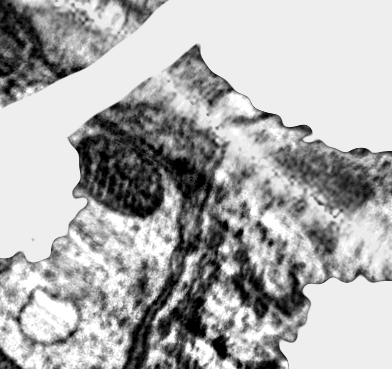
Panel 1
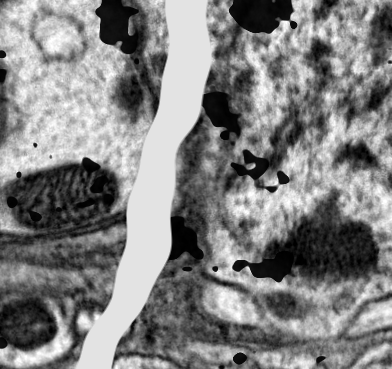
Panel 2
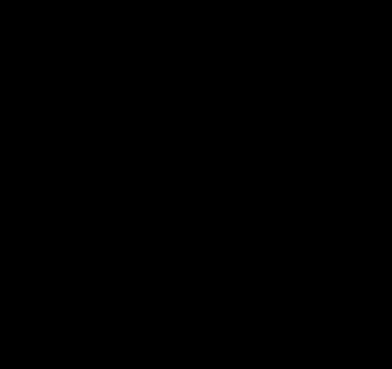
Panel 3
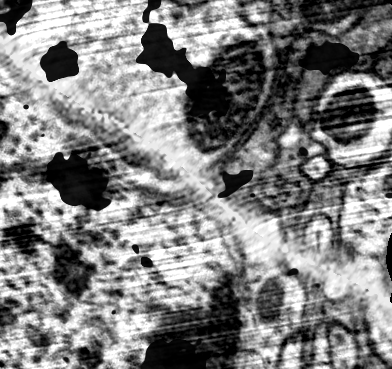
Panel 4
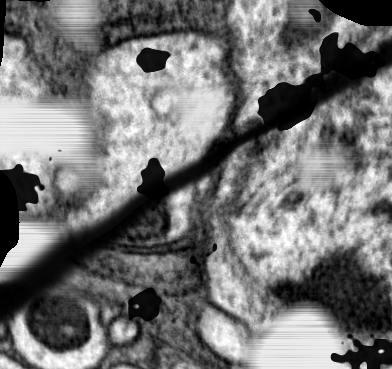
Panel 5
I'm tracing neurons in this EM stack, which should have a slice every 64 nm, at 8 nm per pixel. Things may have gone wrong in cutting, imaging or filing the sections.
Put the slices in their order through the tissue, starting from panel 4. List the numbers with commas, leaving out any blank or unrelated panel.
4, 5, 2, 1

